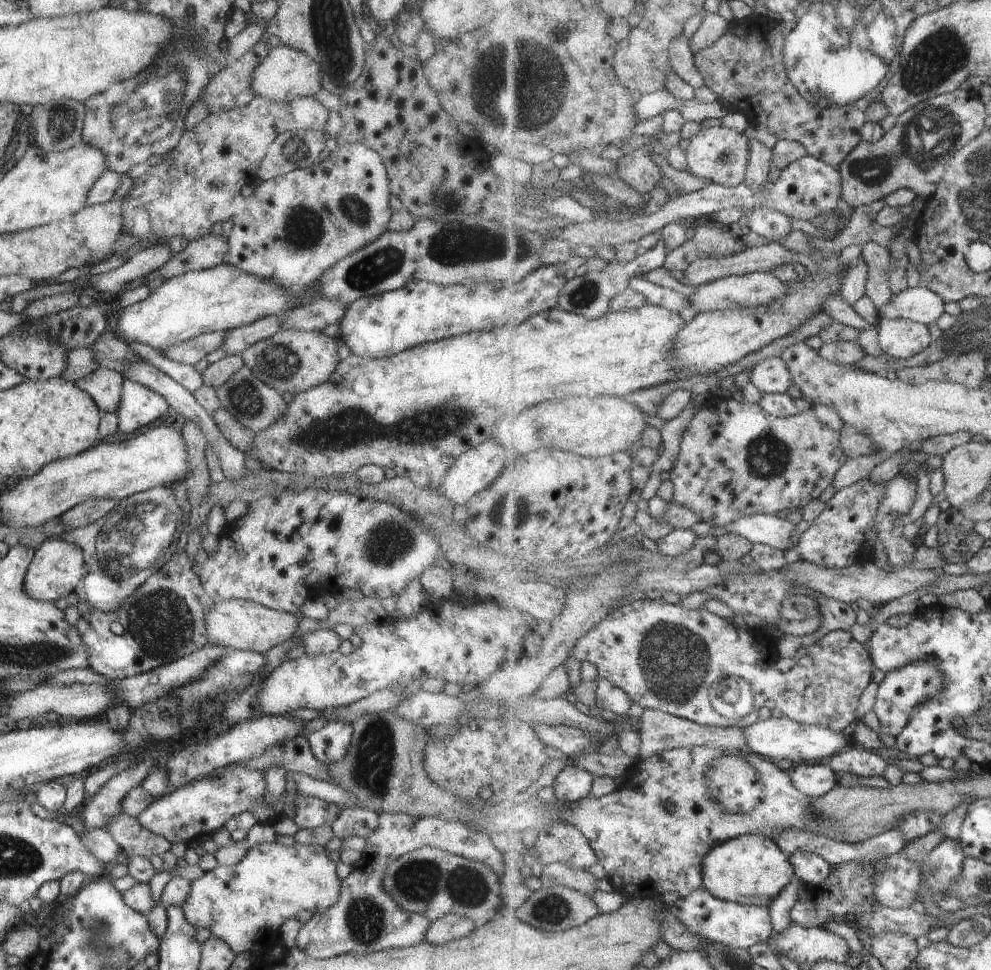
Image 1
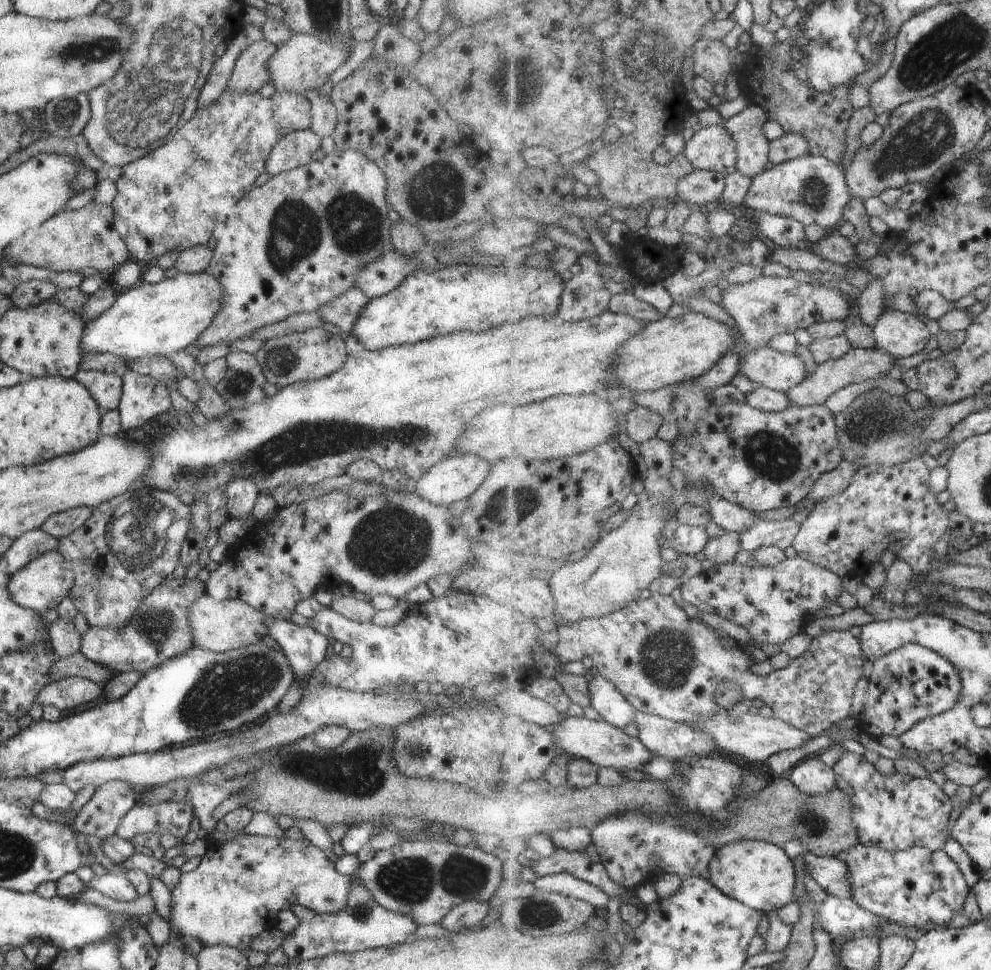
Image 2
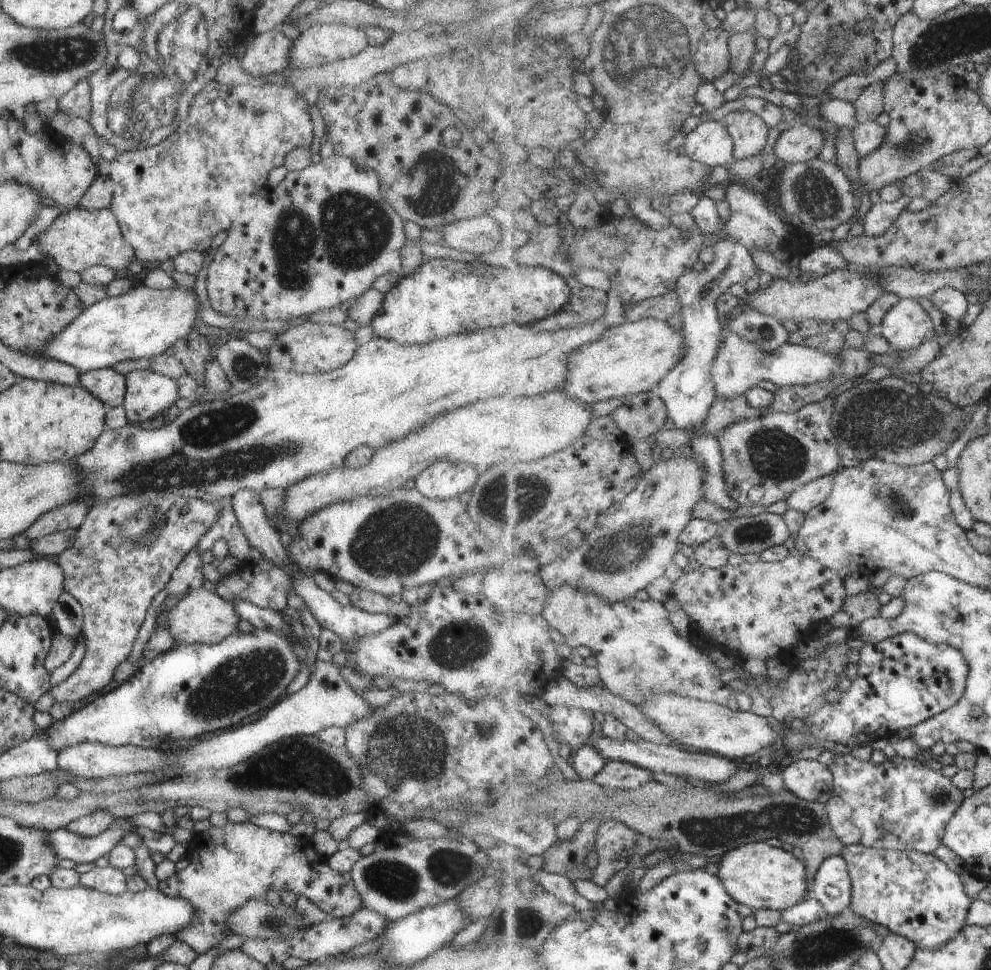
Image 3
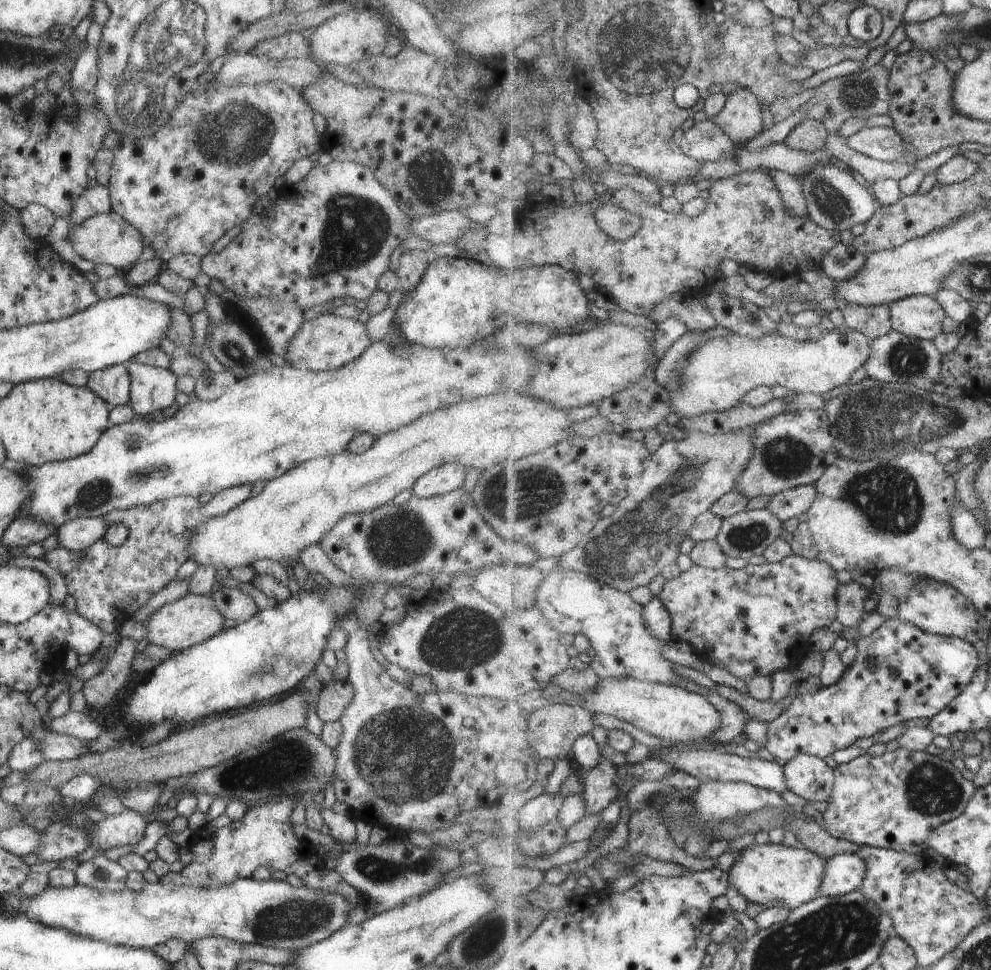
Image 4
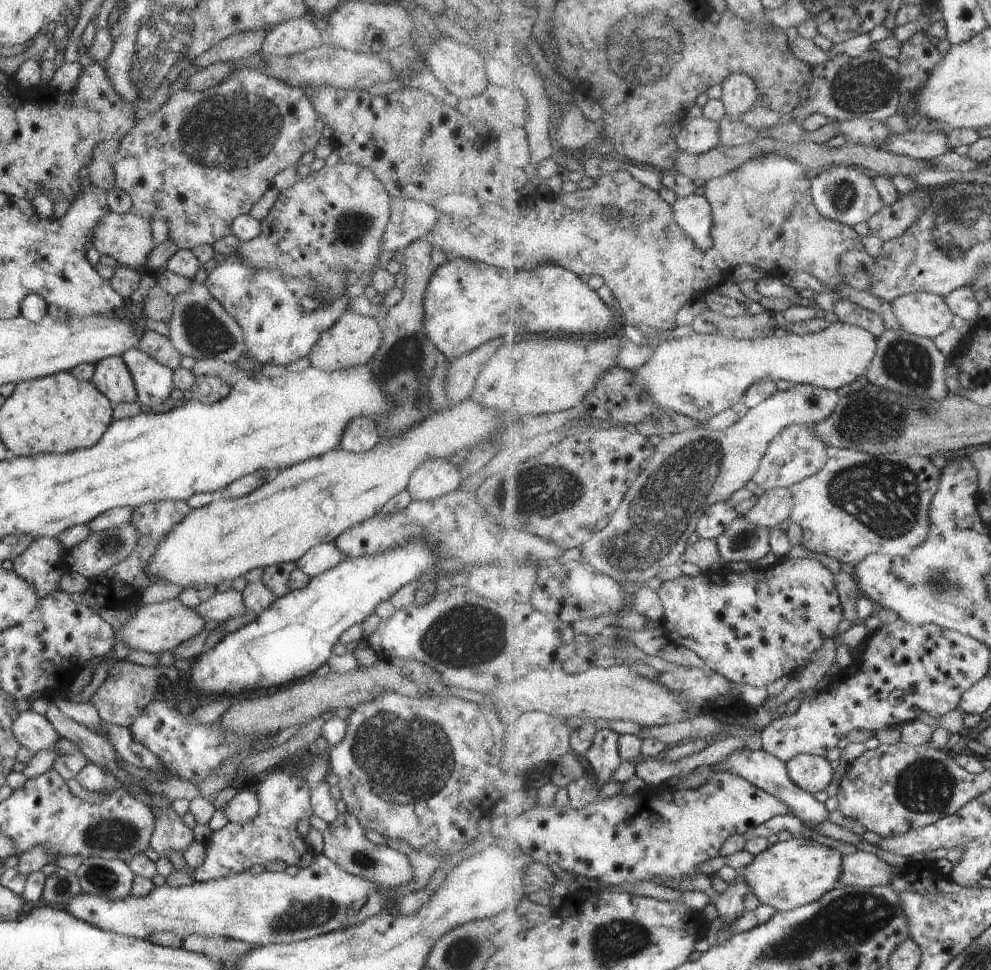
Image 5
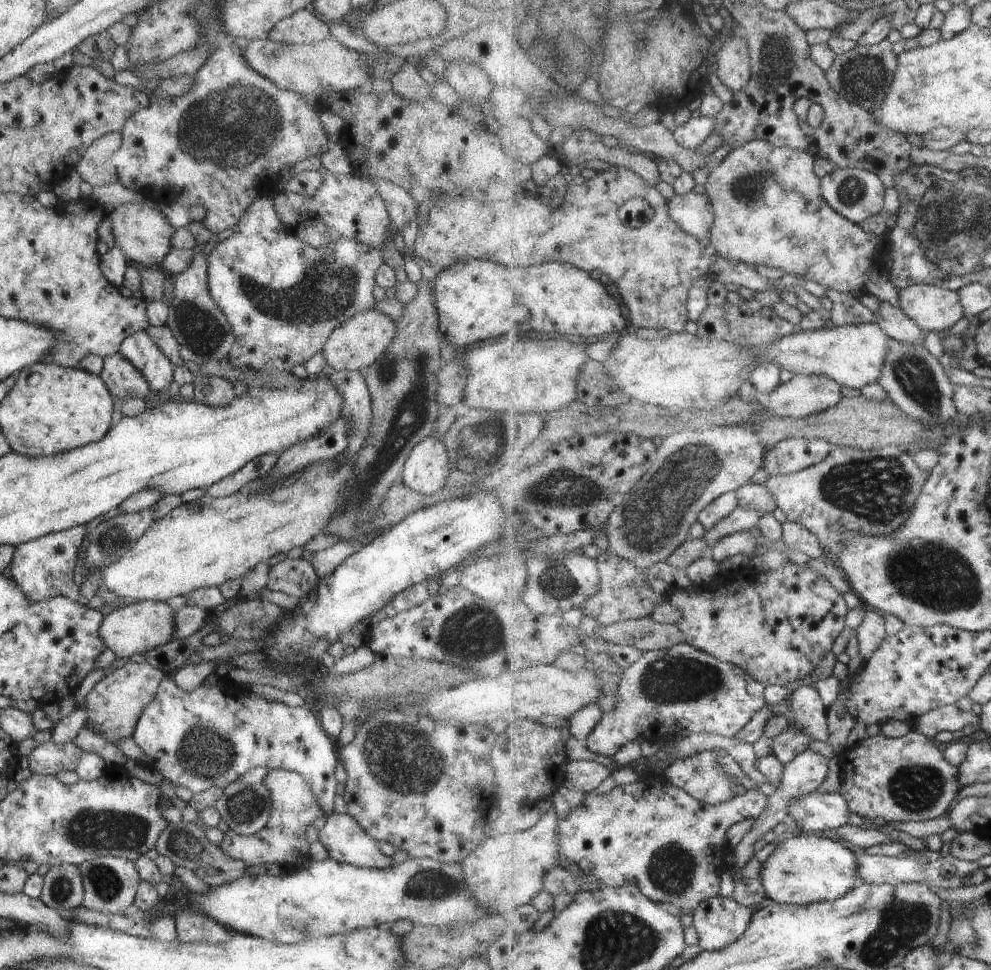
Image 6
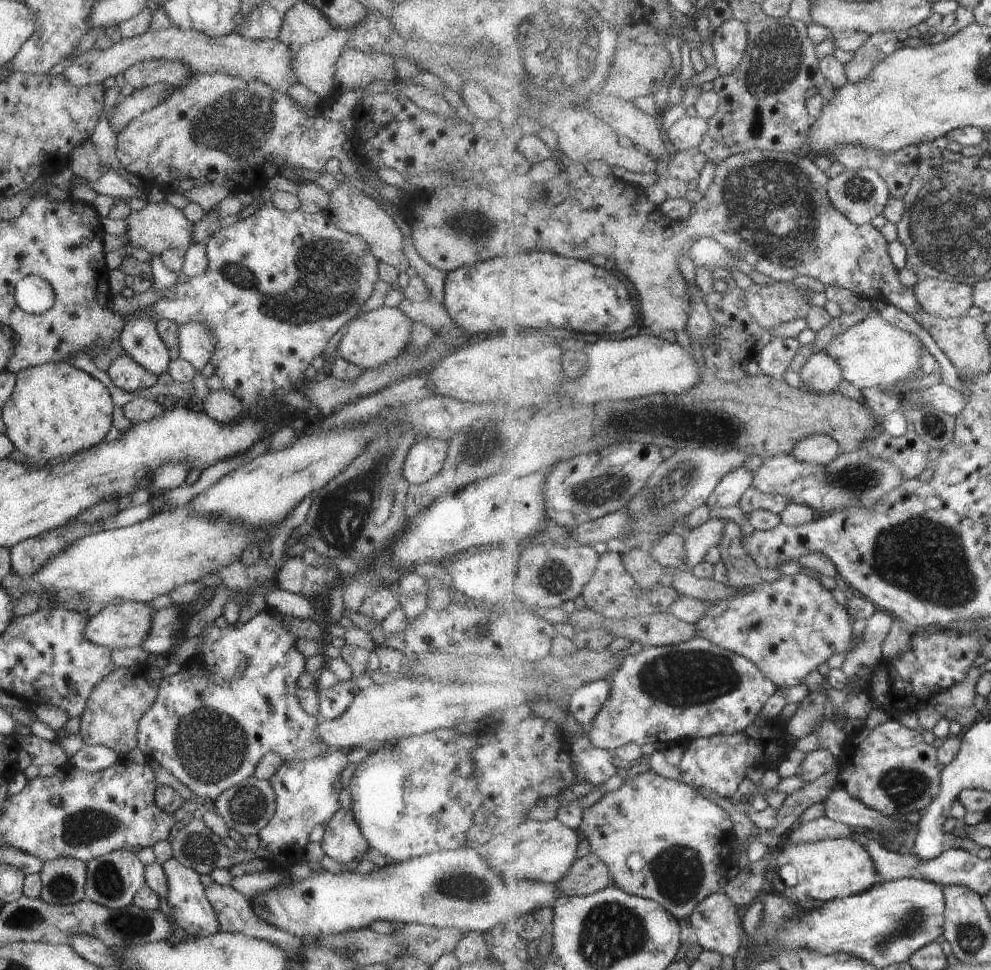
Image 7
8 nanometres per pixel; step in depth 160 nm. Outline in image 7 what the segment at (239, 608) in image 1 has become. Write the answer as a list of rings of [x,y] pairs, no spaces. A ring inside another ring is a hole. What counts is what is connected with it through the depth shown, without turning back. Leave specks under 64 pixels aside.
[[[126,601],[101,608],[88,618],[83,638],[109,650],[141,647],[147,636],[155,610],[147,603]]]

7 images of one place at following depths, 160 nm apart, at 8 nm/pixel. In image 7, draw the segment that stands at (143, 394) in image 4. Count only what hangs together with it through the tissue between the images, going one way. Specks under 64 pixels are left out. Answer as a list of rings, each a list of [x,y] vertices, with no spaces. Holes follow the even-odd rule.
[[[131,316],[119,333],[116,347],[117,352],[132,358],[155,376],[168,369],[168,350],[156,331],[156,323],[147,317]]]

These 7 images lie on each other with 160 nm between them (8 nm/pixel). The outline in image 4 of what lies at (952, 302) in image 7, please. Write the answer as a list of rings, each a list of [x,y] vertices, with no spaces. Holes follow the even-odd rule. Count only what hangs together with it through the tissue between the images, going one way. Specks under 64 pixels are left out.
[[[915,295],[889,306],[892,328],[916,339],[934,341],[943,333],[943,320],[948,314],[935,296]]]

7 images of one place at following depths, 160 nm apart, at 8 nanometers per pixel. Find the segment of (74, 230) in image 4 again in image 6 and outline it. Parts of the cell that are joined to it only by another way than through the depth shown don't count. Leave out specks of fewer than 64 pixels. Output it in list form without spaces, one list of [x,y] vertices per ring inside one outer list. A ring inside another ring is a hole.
[[[146,200],[143,203],[123,203],[109,212],[114,246],[120,249],[128,263],[137,267],[159,266],[163,257],[171,250],[170,240],[175,229],[167,224],[159,211],[160,206]]]

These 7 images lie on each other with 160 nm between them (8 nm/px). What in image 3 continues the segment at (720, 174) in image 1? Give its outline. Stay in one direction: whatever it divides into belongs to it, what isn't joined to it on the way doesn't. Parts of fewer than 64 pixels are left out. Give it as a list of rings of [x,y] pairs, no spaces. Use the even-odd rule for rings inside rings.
[[[720,121],[700,122],[683,142],[686,155],[711,167],[725,167],[736,160],[734,138]]]

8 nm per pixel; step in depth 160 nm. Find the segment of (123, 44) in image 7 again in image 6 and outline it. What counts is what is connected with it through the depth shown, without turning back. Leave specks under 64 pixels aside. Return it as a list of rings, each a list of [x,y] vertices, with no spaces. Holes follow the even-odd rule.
[[[334,38],[303,45],[285,45],[268,39],[253,39],[242,50],[243,58],[254,72],[273,82],[279,89],[299,95],[336,95],[338,92],[353,91],[370,81],[369,57],[347,49]]]

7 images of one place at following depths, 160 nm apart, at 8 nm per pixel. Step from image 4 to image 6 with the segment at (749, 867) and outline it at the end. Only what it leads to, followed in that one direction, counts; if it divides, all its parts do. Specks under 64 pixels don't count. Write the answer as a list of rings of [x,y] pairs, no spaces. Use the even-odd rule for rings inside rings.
[[[813,833],[805,836],[793,834],[779,843],[768,859],[763,862],[761,878],[767,898],[776,904],[811,905],[843,898],[850,890],[863,886],[865,882],[860,877],[858,868],[855,850],[844,848],[843,844],[839,844],[834,838],[813,836]]]

